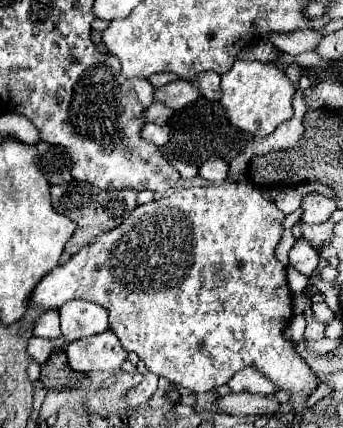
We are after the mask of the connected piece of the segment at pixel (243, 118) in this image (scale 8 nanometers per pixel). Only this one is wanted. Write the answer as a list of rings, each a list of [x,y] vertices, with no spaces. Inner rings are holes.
[[[237,60],[231,70],[221,76],[221,106],[225,110],[225,118],[239,130],[251,132],[253,136],[271,134],[281,122],[293,116],[291,100],[295,88],[285,76],[283,70],[275,68],[267,62],[249,62]]]

